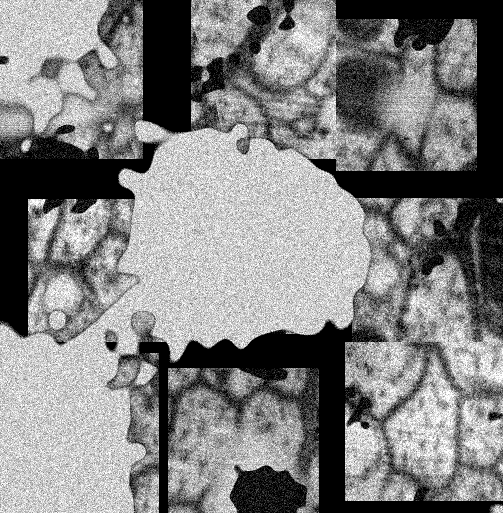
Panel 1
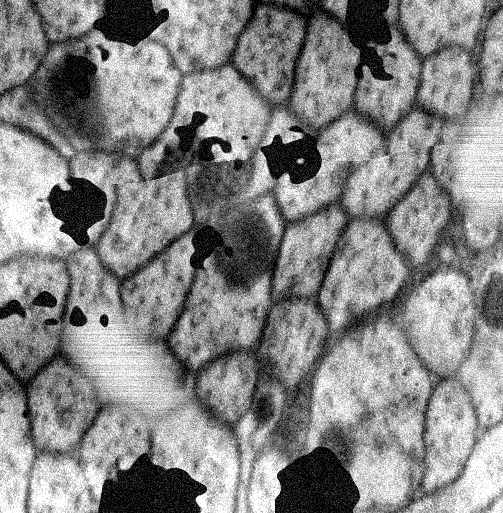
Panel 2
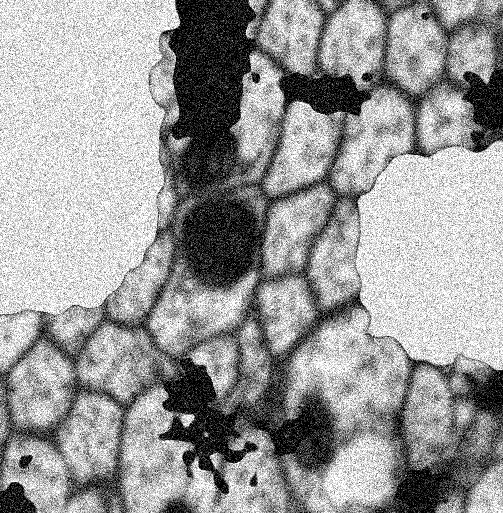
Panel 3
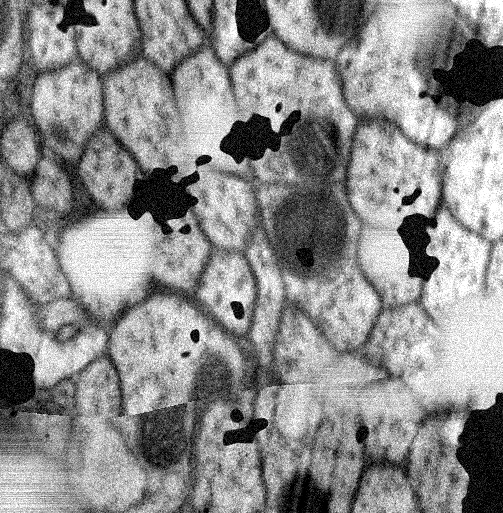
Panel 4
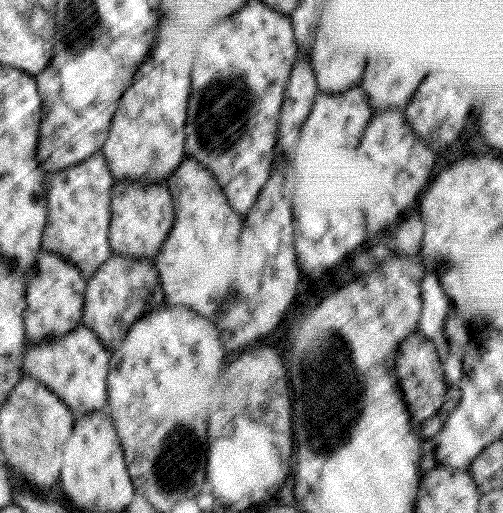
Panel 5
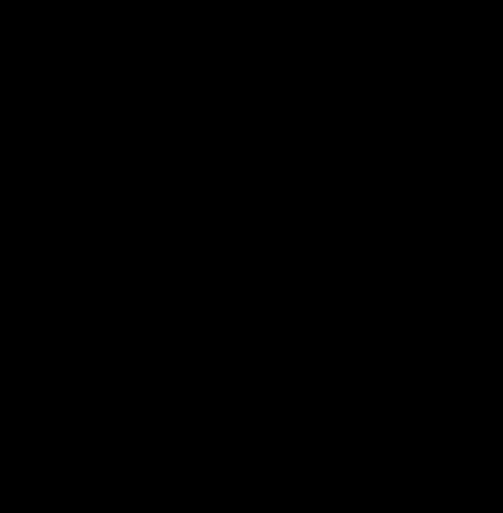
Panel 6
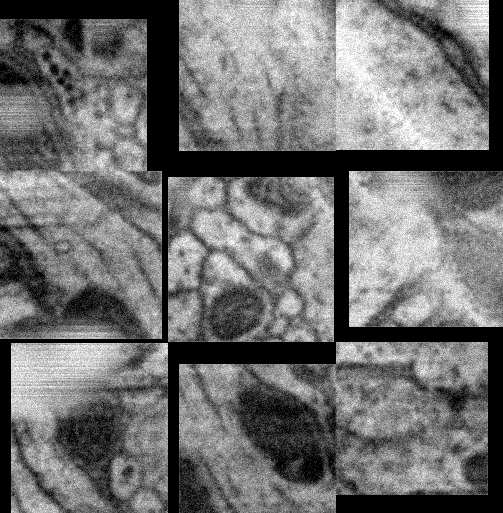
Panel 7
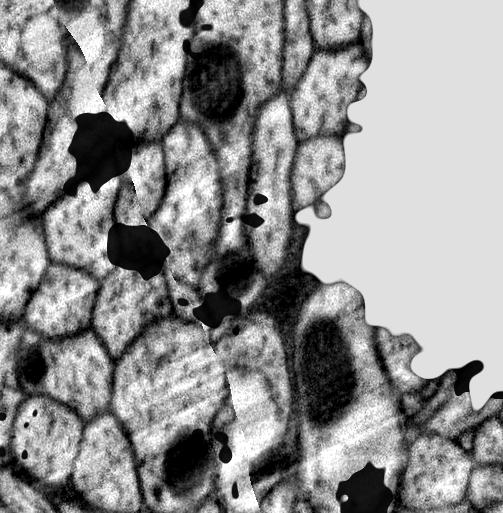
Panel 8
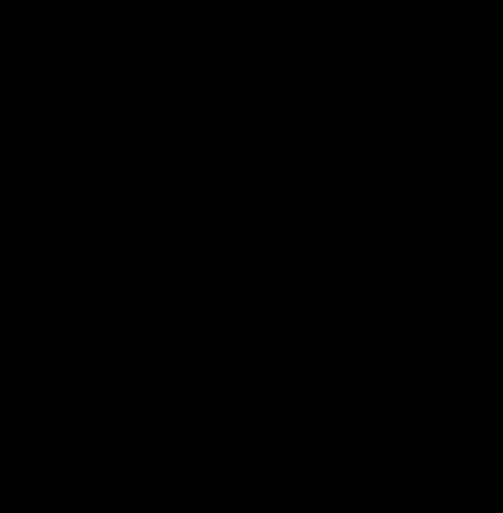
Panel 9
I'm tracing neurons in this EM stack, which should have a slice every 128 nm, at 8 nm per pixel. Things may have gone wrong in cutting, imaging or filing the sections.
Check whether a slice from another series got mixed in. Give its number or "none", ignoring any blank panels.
7

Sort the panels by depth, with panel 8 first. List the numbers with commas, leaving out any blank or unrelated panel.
8, 5, 1, 4, 3, 2

